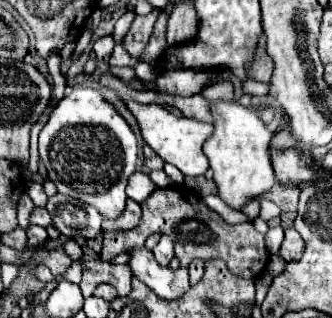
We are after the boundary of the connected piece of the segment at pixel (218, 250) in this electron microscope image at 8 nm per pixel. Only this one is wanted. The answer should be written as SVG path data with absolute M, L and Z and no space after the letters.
M180 185L172 187L156 187L150 197L142 201L142 219L134 229L128 231L110 231L102 233L104 245L100 251L100 259L110 261L112 257L124 253L130 247L144 247L144 241L148 235L168 235L174 243L176 259L180 261L180 267L188 267L192 259L222 259L228 269L234 275L256 279L266 269L268 251L264 245L264 235L254 229L252 223L238 223L230 225L226 223L218 213L214 213L198 195L192 195L186 189L180 189Z

